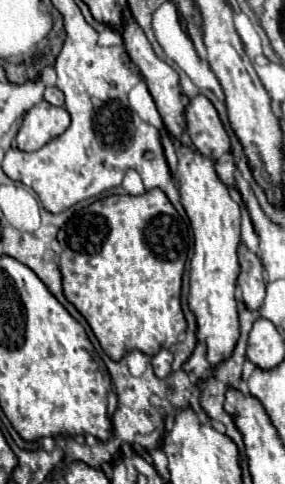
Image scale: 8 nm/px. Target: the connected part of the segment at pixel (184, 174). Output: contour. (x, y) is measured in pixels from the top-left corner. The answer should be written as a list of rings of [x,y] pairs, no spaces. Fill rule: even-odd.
[[[187,145],[177,149],[179,167],[177,167],[177,183],[181,193],[181,203],[185,207],[187,217],[191,219],[193,239],[195,239],[195,255],[191,259],[191,279],[189,279],[189,309],[197,321],[197,341],[207,347],[209,371],[213,373],[229,355],[233,355],[233,347],[237,345],[239,335],[239,319],[237,319],[237,275],[241,265],[237,263],[237,247],[241,243],[239,219],[241,209],[231,199],[229,189],[215,173],[211,161],[193,153]]]

